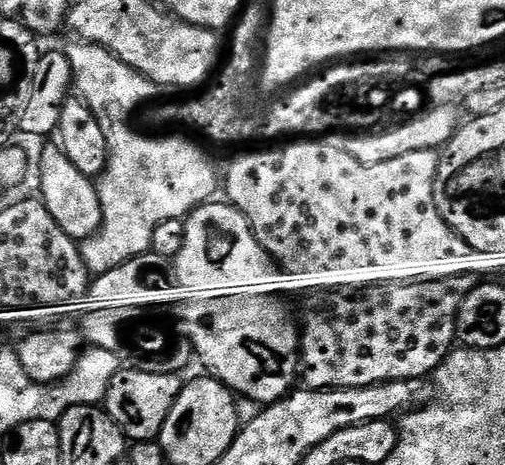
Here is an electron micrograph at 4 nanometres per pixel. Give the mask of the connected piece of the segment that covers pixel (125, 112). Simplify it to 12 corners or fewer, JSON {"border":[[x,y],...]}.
{"border":[[95,43],[65,54],[105,133],[92,276],[150,252],[161,221],[216,198],[195,143],[131,114],[157,84]]}

